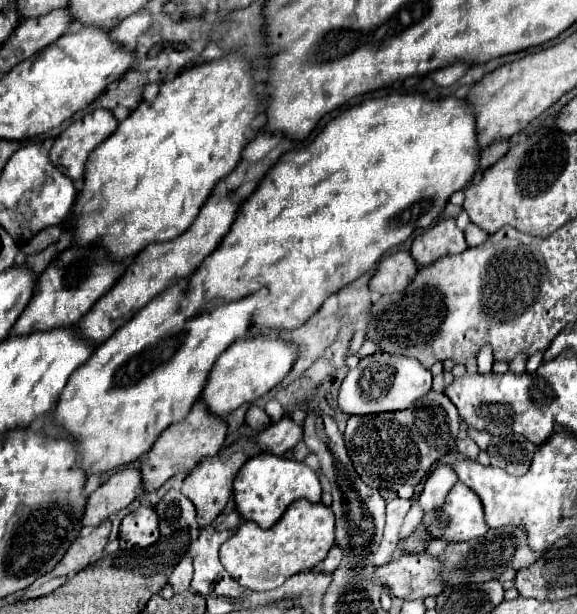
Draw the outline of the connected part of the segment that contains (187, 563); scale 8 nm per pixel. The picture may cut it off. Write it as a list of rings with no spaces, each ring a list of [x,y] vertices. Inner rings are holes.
[[[182,557],[182,561],[170,575],[170,585],[174,587],[174,593],[182,593],[190,587],[190,581],[192,581],[192,559]]]

